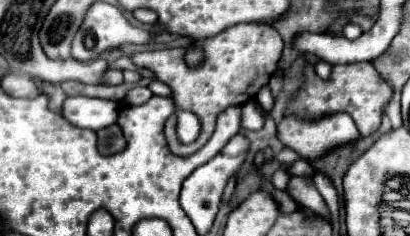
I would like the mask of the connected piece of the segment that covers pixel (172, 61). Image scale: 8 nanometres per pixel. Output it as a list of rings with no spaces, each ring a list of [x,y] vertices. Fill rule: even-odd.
[[[241,23],[241,25],[233,25],[233,27],[227,27],[225,31],[221,31],[219,35],[215,37],[207,37],[207,39],[199,39],[195,41],[193,45],[189,47],[177,47],[177,49],[163,49],[163,51],[145,51],[145,53],[135,53],[131,55],[131,61],[139,67],[147,67],[155,73],[155,77],[161,81],[161,83],[167,83],[173,91],[173,101],[179,109],[185,109],[185,111],[191,111],[199,117],[201,121],[201,133],[199,137],[189,143],[189,145],[183,145],[179,143],[177,139],[177,125],[175,125],[175,117],[169,117],[167,123],[165,123],[165,137],[167,137],[167,143],[169,143],[169,149],[171,153],[175,155],[191,155],[195,153],[197,149],[201,149],[207,139],[211,137],[213,129],[215,129],[215,119],[221,111],[225,111],[227,107],[233,107],[233,105],[245,105],[247,101],[255,99],[259,89],[265,87],[271,79],[271,75],[275,73],[277,69],[277,61],[281,57],[281,51],[283,51],[283,39],[281,35],[271,27],[271,25],[265,25],[265,23]],[[195,47],[199,51],[203,51],[203,59],[199,65],[191,67],[187,65],[185,61],[185,53]]]

